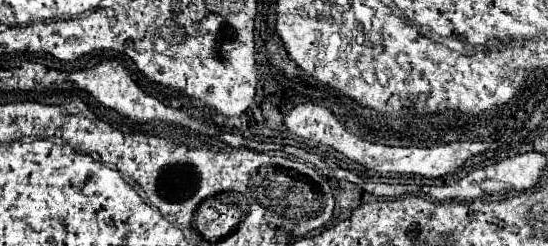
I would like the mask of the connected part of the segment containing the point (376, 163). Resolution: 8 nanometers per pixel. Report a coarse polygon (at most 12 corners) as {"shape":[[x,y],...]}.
{"shape":[[321,105],[283,121],[299,137],[333,147],[379,173],[436,179],[495,143],[387,147],[349,133]]}

